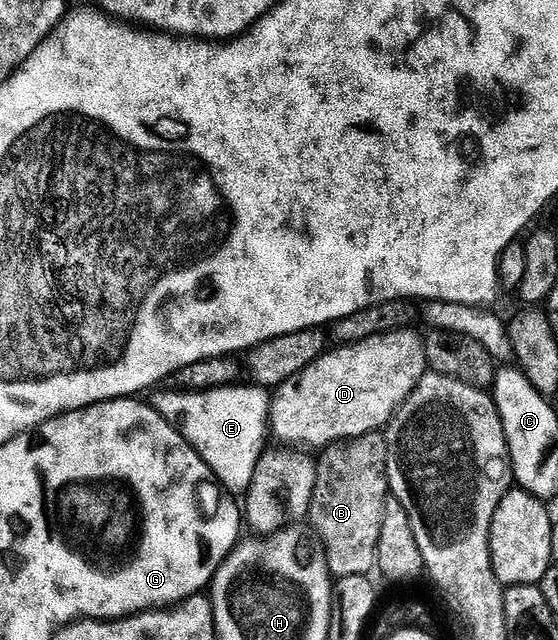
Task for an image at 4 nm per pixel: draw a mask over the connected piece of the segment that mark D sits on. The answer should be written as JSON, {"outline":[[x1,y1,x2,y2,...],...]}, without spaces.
{"outline":[[399,327,396,333,387,333,391,331,379,331,369,337,364,337,361,341,356,341,352,344,342,347,332,348,330,351,318,357,309,367,305,367,305,371,301,371,297,375,293,375,284,385,278,386,274,390,271,399,271,416,269,418,269,429,272,434,275,433,283,441,288,441,291,445,308,445,311,449,323,449,326,445,338,446,340,443,348,443,356,438,364,437,367,433,374,433,382,430,383,424,390,422,395,414,399,412,399,408,403,406,409,394,414,391,419,385,419,380,423,378,423,374,428,372,429,366,427,363,427,347,422,336,418,337,415,331,410,328]]}

